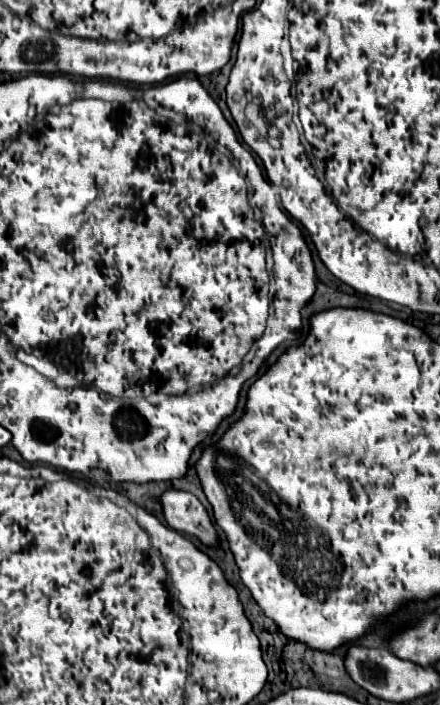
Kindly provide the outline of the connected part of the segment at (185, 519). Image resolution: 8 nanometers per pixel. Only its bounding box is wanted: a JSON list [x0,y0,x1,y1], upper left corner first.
[161,489,221,549]

